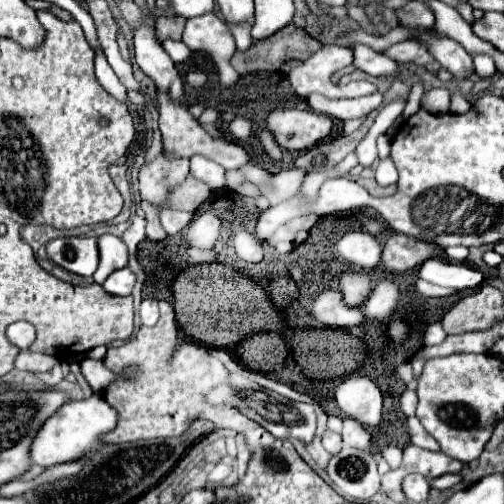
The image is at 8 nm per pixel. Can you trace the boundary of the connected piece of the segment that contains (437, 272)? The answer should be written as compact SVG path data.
M428 259L420 265L420 279L452 287L452 289L470 289L484 283L484 273L478 269L470 269L466 265L454 265L440 259Z

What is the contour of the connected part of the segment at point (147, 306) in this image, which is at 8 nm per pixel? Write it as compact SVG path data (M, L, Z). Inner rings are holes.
M144 299L140 305L140 319L144 325L154 325L158 321L158 301Z

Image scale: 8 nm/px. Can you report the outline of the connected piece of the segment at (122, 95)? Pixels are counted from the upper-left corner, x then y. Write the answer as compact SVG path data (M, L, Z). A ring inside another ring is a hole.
M96 53L96 77L100 81L100 85L120 103L126 103L126 89L124 85L118 81L118 77L114 75L112 67L108 65L106 57L102 53Z

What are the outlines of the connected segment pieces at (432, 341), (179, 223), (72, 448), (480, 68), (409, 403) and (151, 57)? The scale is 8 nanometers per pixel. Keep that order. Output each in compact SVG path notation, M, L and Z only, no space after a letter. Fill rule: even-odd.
M430 323L424 329L424 345L436 345L436 343L442 343L444 339L446 339L446 333L440 323Z
M162 209L160 213L160 221L162 221L162 227L166 229L168 235L176 235L178 231L182 231L190 221L192 221L194 215L188 215L184 211L176 211L176 209Z
M92 395L90 399L82 399L82 401L70 401L44 423L44 427L40 429L40 433L32 443L30 459L40 467L78 461L102 445L102 437L116 427L116 421L118 421L116 409L112 409L102 395Z
M474 55L474 67L476 67L476 73L482 77L482 79L488 79L488 77L494 77L496 73L496 67L494 67L494 61L486 55Z
M406 389L406 391L402 393L402 397L400 397L400 407L402 407L402 413L404 413L406 417L414 415L414 411L416 411L416 401L418 401L416 391Z
M140 23L134 29L134 55L136 63L158 89L168 91L178 101L186 101L180 73L174 61L170 61L170 55L162 49L162 41L156 37L156 29L152 25Z

